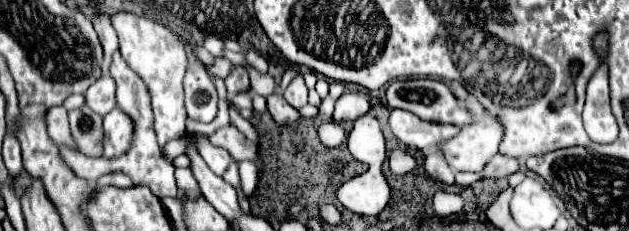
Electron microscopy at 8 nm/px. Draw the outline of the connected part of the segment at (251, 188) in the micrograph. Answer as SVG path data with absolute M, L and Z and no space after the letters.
M242 162L239 164L239 173L243 192L246 198L249 199L257 187L257 167L253 162Z

